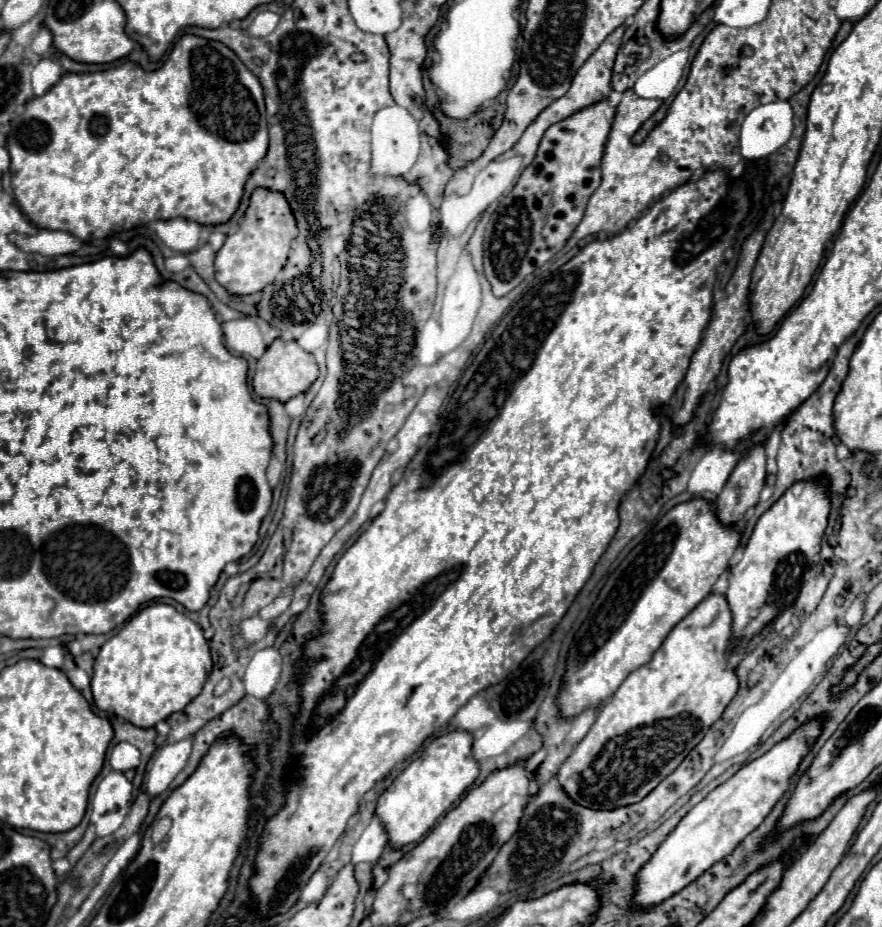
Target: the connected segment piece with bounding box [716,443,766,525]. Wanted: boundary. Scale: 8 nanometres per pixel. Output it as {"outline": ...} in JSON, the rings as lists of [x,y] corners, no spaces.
{"outline":[[[756,443],[738,461],[728,483],[716,499],[718,519],[726,525],[742,521],[744,513],[758,503],[760,489],[766,481],[766,445]]]}

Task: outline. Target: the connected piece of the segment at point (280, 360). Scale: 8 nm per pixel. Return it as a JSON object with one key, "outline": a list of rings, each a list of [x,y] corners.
{"outline":[[[274,339],[270,343],[270,347],[266,349],[266,353],[258,359],[252,387],[258,397],[288,401],[290,397],[296,397],[298,393],[306,391],[314,383],[316,377],[318,377],[318,365],[316,365],[312,353],[304,351],[296,341]]]}

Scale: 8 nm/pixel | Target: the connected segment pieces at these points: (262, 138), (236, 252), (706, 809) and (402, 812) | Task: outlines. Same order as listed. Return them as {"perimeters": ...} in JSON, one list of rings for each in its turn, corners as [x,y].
{"perimeters":[[[[182,35],[174,49],[170,51],[164,65],[156,71],[144,71],[138,63],[124,61],[116,67],[94,71],[94,73],[64,73],[62,79],[44,95],[34,97],[26,103],[24,111],[10,121],[10,133],[6,149],[12,157],[10,175],[16,203],[26,213],[30,223],[42,229],[60,229],[68,231],[74,237],[86,241],[90,237],[104,239],[110,231],[132,229],[138,223],[148,223],[156,219],[174,219],[184,217],[202,225],[224,223],[238,209],[244,183],[248,175],[256,169],[268,149],[268,129],[266,129],[266,109],[262,97],[262,85],[258,77],[244,67],[238,55],[218,41],[208,41],[196,35]]],[[[258,187],[250,195],[250,205],[238,231],[228,235],[222,249],[216,253],[216,281],[232,295],[250,295],[262,291],[274,281],[276,273],[286,265],[290,243],[298,237],[296,217],[284,193]]],[[[816,715],[808,723],[800,725],[792,735],[784,741],[776,743],[768,753],[754,759],[748,765],[732,775],[726,783],[708,793],[666,837],[666,841],[658,847],[652,859],[638,873],[638,889],[634,893],[634,901],[638,907],[652,907],[664,901],[666,897],[678,893],[688,883],[698,879],[706,869],[718,863],[722,857],[730,855],[734,847],[750,835],[772,811],[772,807],[782,799],[788,791],[792,775],[798,771],[800,763],[808,755],[810,747],[822,733],[826,723],[824,715]]],[[[450,731],[432,739],[424,753],[416,757],[378,797],[376,815],[388,829],[390,845],[402,847],[408,843],[418,843],[430,827],[444,815],[476,781],[480,773],[480,763],[472,759],[472,733],[470,731]]]]}

